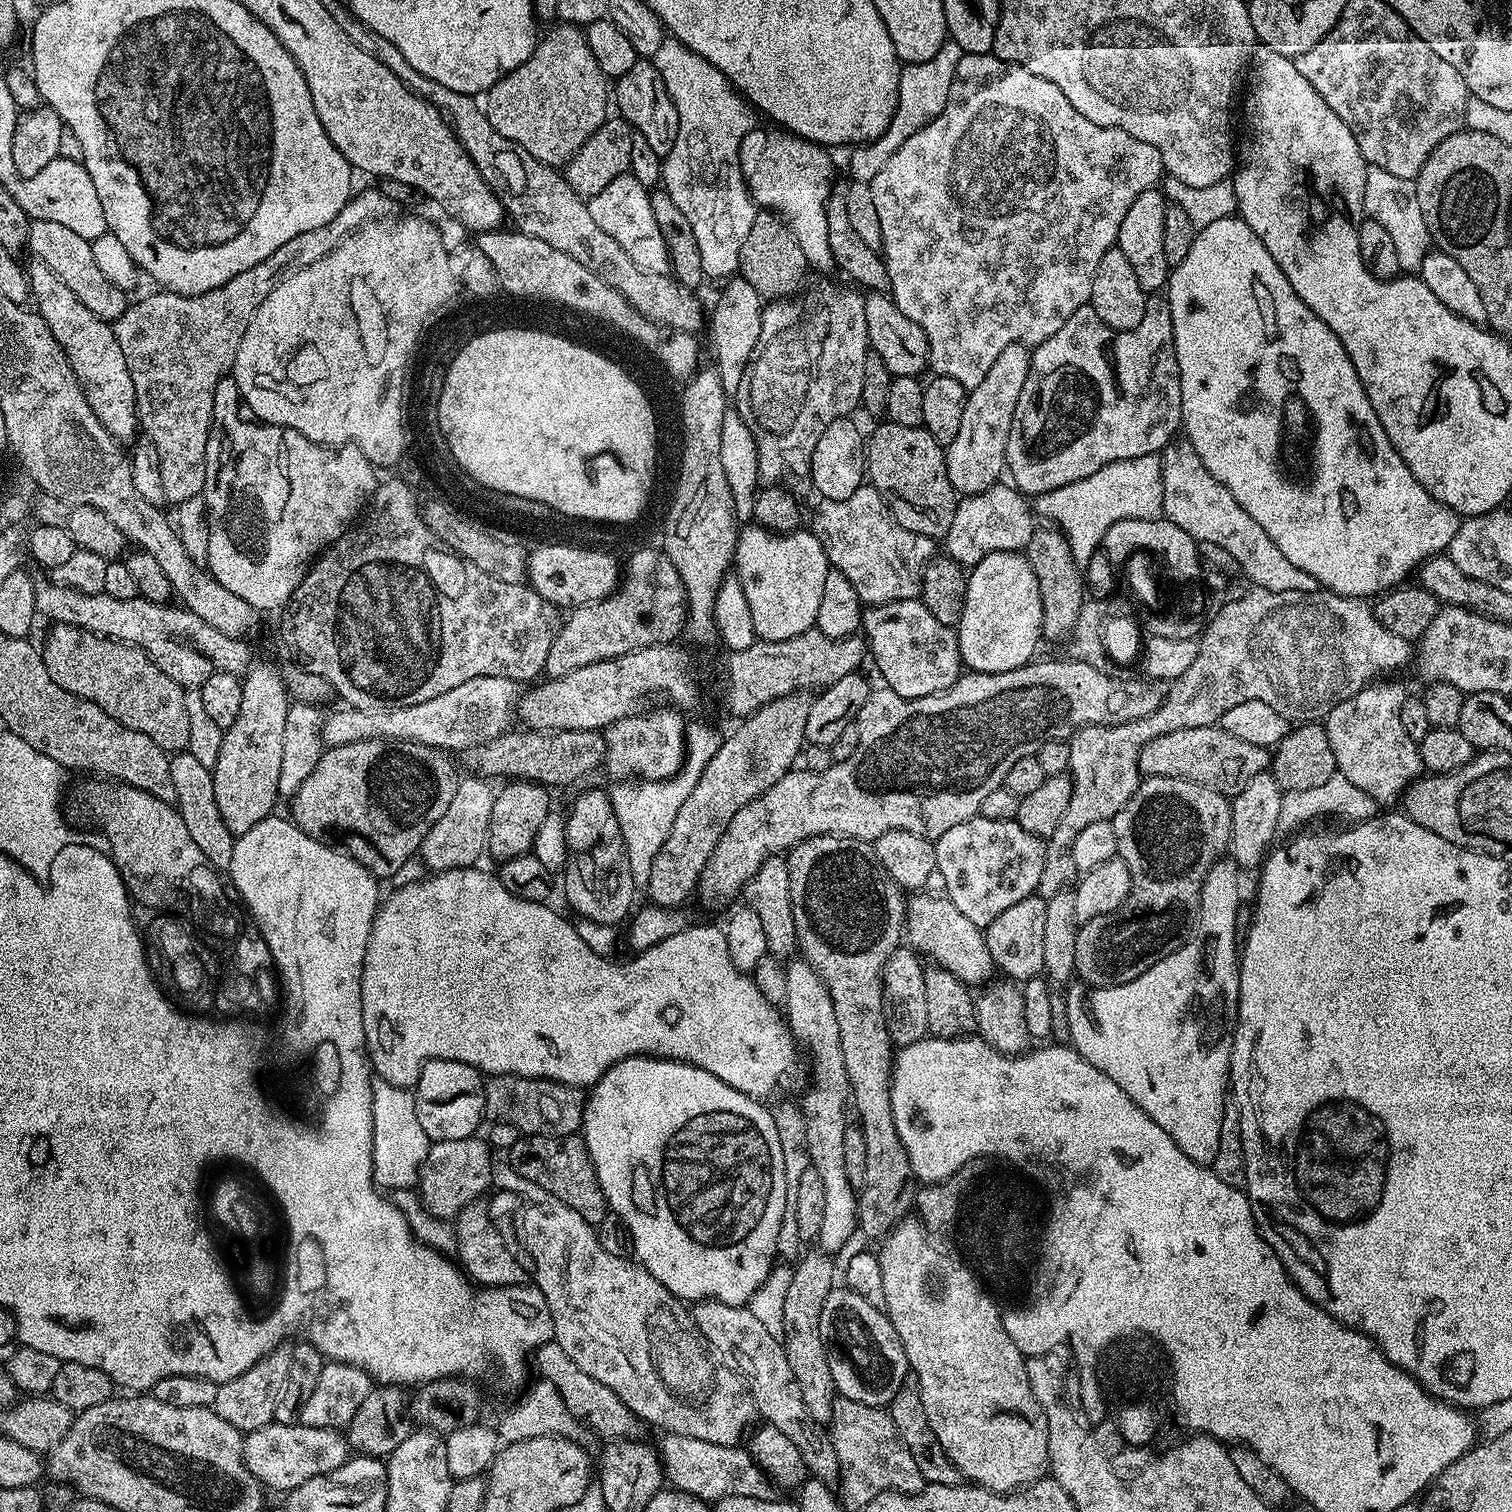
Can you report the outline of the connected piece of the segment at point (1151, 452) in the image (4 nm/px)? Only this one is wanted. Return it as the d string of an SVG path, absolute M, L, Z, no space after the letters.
M1152 294L1147 297L1148 309L1144 312L1142 322L1134 330L1129 332L1115 332L1090 306L1074 310L1070 318L1066 318L1066 326L1058 330L1046 342L1035 345L1032 352L1030 370L1026 374L1026 386L1022 386L1022 394L1018 398L1018 406L1014 410L1014 422L1010 426L1010 438L1006 438L1006 465L1007 475L1011 483L1019 488L1021 492L1029 497L1035 498L1050 490L1058 490L1070 482L1078 482L1082 478L1090 478L1094 470L1102 470L1110 462L1129 460L1130 458L1142 458L1143 456L1154 456L1163 453L1166 445L1172 443L1181 427L1182 421L1182 386L1180 385L1180 371L1178 370L1178 358L1174 350L1174 326L1172 315L1167 299L1160 294Z

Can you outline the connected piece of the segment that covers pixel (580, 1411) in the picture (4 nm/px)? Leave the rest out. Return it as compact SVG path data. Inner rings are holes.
M549 1342L536 1349L534 1368L540 1371L539 1379L550 1381L558 1390L558 1394L562 1394L562 1402L566 1402L572 1416L575 1416L581 1425L588 1427L589 1424L601 1436L601 1441L619 1441L621 1438L629 1437L626 1435L631 1432L632 1427L637 1427L636 1417L624 1405L622 1398L618 1398L618 1394L614 1394L614 1390L610 1390L610 1386L602 1386L602 1382L598 1382L598 1378L590 1378L590 1374L586 1374L586 1370L574 1366L570 1354L566 1354L566 1350L562 1350L562 1346Z

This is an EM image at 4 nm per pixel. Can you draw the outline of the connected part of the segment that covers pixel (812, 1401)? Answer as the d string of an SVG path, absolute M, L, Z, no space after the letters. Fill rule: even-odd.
M823 1250L815 1251L806 1253L792 1268L782 1313L782 1343L786 1358L790 1362L790 1370L794 1370L794 1378L798 1378L798 1387L802 1389L802 1402L806 1402L806 1410L810 1410L810 1418L814 1418L819 1424L827 1425L832 1419L832 1407L838 1393L834 1386L834 1374L830 1374L830 1362L822 1338L820 1319L822 1302L832 1293L832 1279L835 1276L837 1279L838 1268L832 1265L833 1257L829 1253Z

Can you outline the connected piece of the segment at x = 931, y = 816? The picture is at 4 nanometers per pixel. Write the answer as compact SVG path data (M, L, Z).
M1037 659L1005 672L968 670L956 679L954 686L926 698L902 698L902 694L894 694L886 686L873 687L866 706L862 706L854 721L860 737L858 750L850 758L835 761L825 772L787 772L770 790L734 814L700 875L701 902L714 908L736 895L739 897L744 885L767 860L812 836L849 836L874 842L882 834L901 828L935 842L950 826L977 815L986 794L1003 785L1010 766L1018 758L1035 756L1046 741L1067 741L1085 724L1128 724L1154 714L1162 706L1166 695L1163 683L1123 684L1120 678L1094 670L1086 662L1063 659Z

